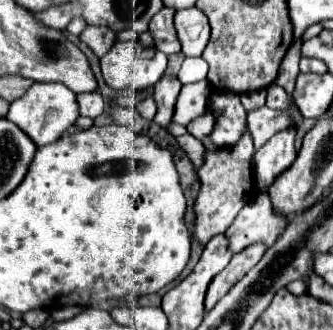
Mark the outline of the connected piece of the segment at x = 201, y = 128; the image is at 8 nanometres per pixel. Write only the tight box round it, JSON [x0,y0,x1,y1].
[187,110,217,152]

